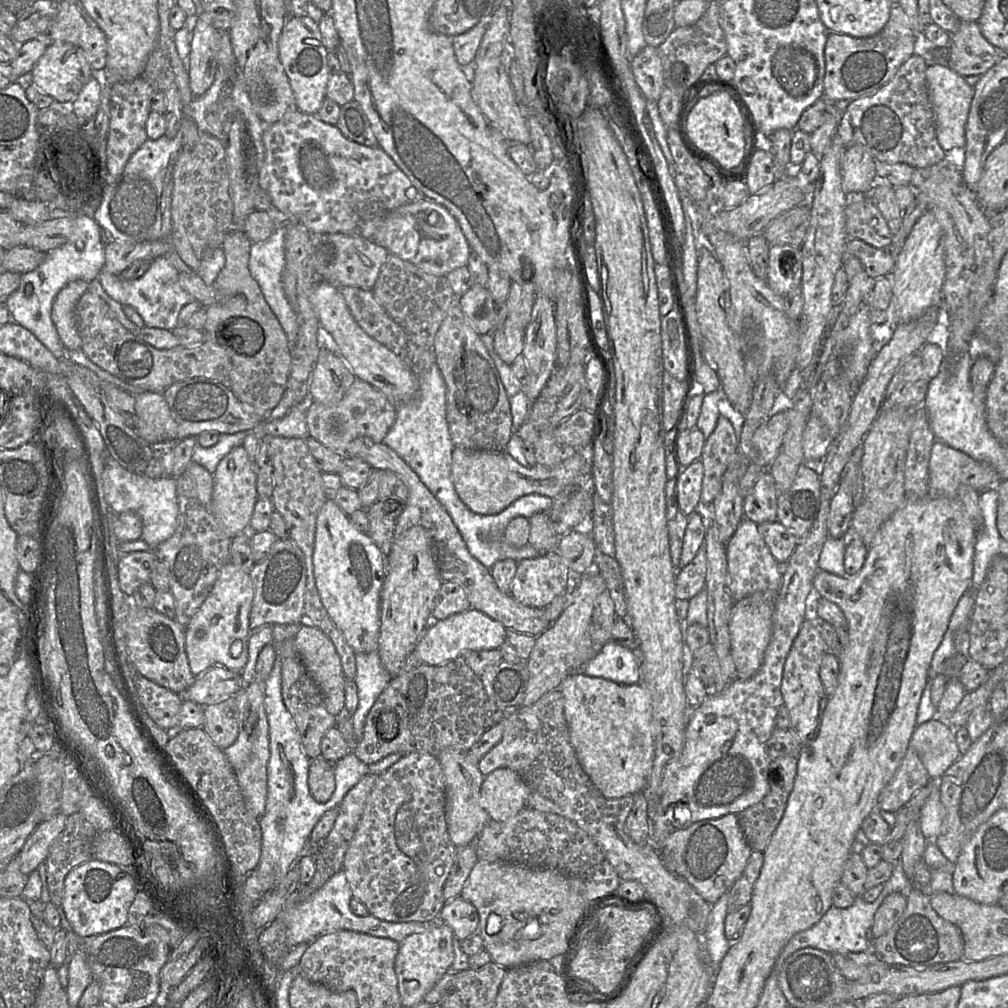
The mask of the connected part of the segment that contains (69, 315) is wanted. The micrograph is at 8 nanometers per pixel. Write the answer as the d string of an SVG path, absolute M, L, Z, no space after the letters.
M85 280L71 281L58 292L53 302L51 318L67 350L81 350L75 307L80 297L88 290L88 285L89 282Z

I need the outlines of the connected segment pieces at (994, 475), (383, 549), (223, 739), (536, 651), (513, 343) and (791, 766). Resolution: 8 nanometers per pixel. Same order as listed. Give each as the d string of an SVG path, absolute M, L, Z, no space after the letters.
M935 441L929 461L929 495L937 497L957 497L961 486L970 486L977 491L995 488L1001 481L999 474L989 464L974 460L967 454L956 450L941 441Z
M396 497L379 499L366 509L369 521L368 536L384 557L390 553L397 517L401 510L400 501Z
M235 696L204 707L202 729L221 750L231 746L238 736L239 709Z
M585 572L578 576L572 603L562 611L547 630L536 637L535 645L527 659L529 679L526 691L517 709L531 706L547 692L558 689L566 677L573 672L580 671L595 656L592 649L590 626L594 602L606 589L606 581L600 573Z
M507 317L504 324L493 334L494 348L499 357L508 365L522 355L525 330L519 328Z
M787 756L771 760L768 772L769 791L767 795L760 802L737 815L740 828L752 851L763 852L765 850L784 814L788 797L793 789L796 772L797 758L795 757Z

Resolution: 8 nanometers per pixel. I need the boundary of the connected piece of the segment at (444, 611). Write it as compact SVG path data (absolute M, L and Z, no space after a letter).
M453 581L442 582L431 612L432 620L444 620L471 608L462 586Z

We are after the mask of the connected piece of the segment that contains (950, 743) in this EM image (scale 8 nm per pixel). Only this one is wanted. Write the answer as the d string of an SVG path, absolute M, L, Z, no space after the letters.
M939 719L917 725L909 747L916 750L931 780L941 779L961 756L954 729Z

